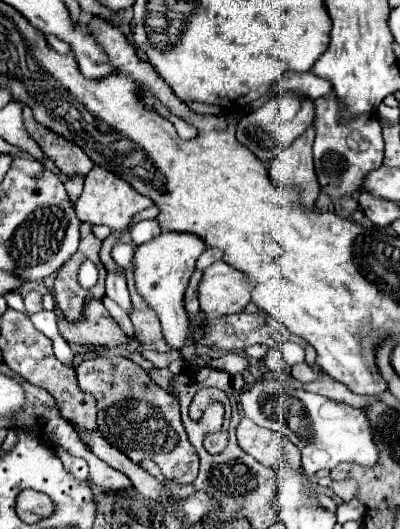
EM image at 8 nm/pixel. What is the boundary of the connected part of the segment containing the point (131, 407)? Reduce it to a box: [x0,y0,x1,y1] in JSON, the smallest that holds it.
[76,354,198,484]

